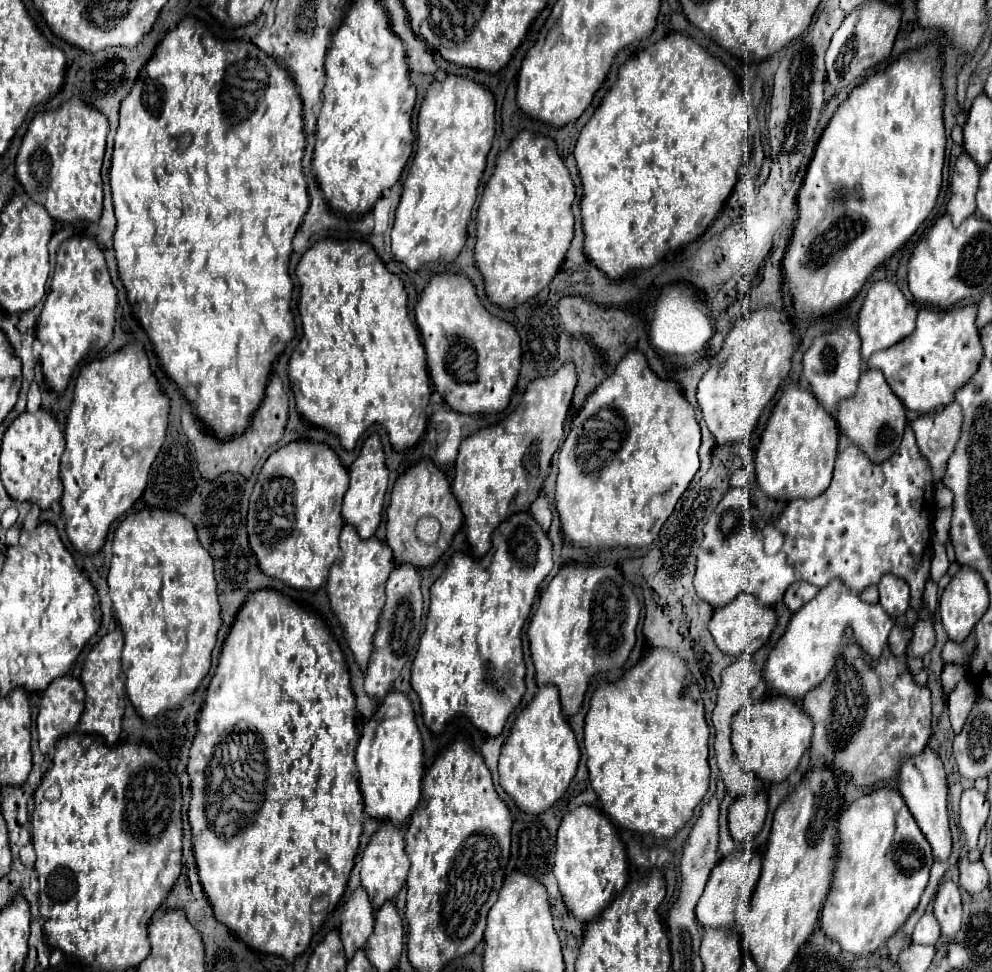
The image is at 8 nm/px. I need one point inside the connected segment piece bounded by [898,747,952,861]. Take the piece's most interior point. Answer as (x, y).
(922, 782)

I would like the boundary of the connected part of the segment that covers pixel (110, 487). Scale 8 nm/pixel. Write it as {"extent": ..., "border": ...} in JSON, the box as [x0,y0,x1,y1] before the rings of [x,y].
{"extent":[60,343,170,555],"border":[[[130,343],[124,349],[112,353],[104,361],[92,361],[82,367],[74,399],[66,423],[66,451],[60,463],[60,479],[64,485],[62,515],[66,519],[66,533],[76,551],[92,555],[98,553],[106,541],[110,525],[120,519],[144,493],[146,479],[154,457],[158,455],[168,423],[170,401],[162,393],[156,377],[150,371],[148,357],[142,343]]]}

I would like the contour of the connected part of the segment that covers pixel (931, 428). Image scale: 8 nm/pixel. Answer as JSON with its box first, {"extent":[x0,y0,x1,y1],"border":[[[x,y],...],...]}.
{"extent":[910,403,962,483],"border":[[[950,403],[932,415],[922,415],[910,421],[914,429],[920,455],[928,459],[932,469],[932,479],[938,483],[946,471],[948,457],[956,447],[956,439],[962,427],[962,411],[958,403]]]}

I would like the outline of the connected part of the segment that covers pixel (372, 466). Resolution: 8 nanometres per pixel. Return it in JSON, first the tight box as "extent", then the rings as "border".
{"extent":[342,435,388,539],"border":[[[370,435],[364,441],[364,447],[358,455],[358,459],[350,467],[350,487],[344,495],[342,503],[342,519],[346,525],[354,527],[360,539],[370,539],[382,519],[382,507],[384,507],[384,495],[388,487],[388,469],[384,463],[384,451],[378,435]]]}

